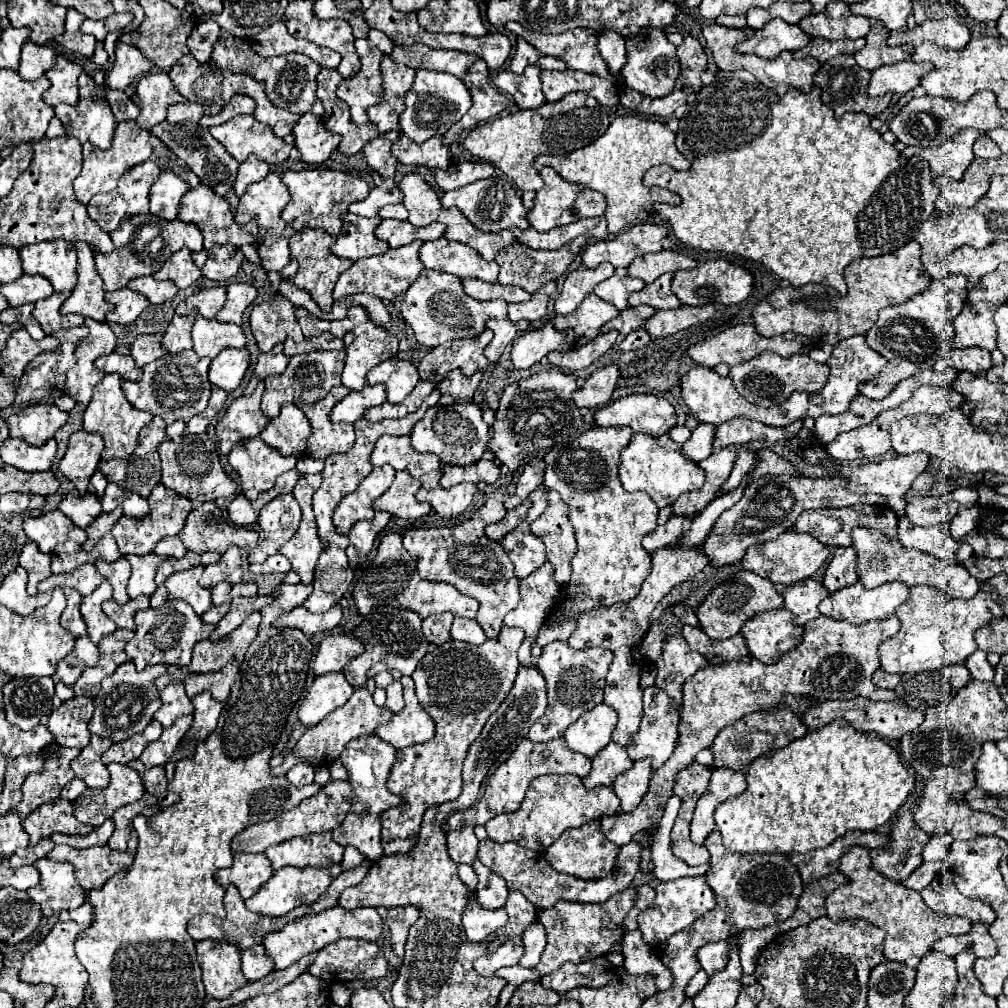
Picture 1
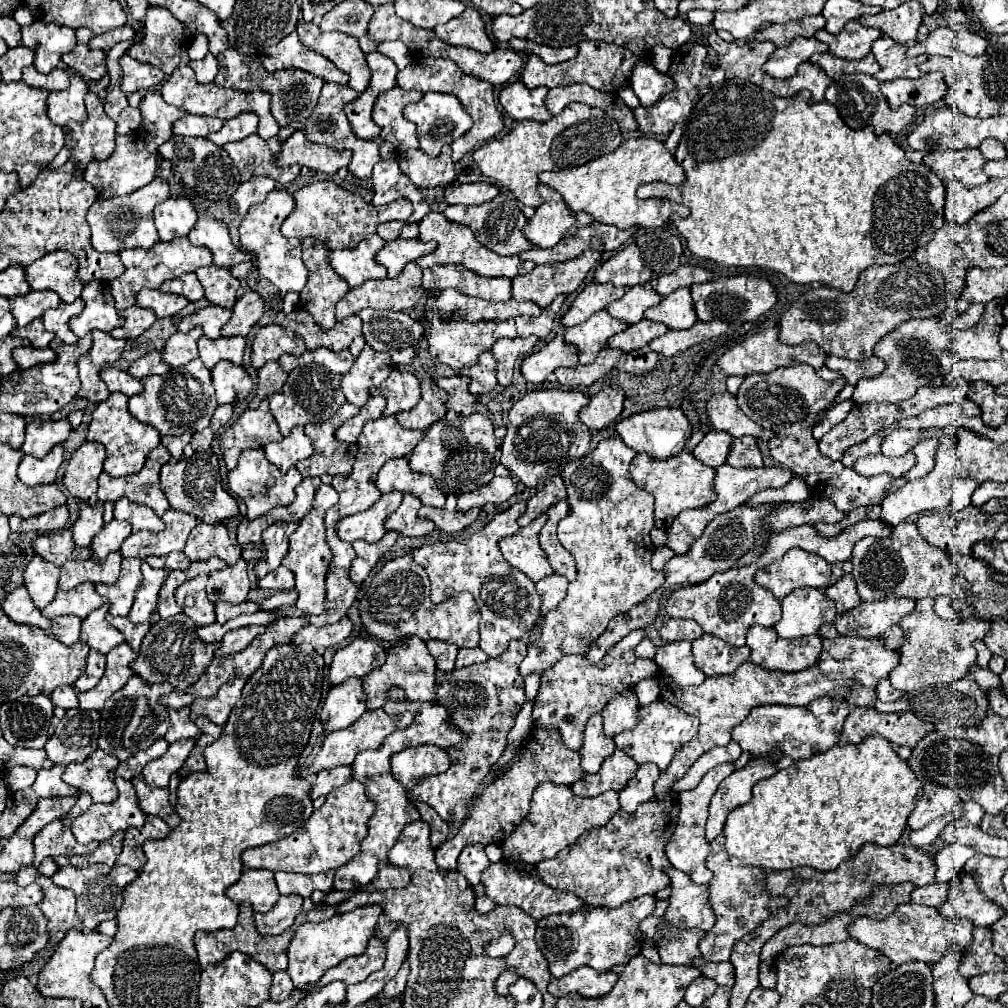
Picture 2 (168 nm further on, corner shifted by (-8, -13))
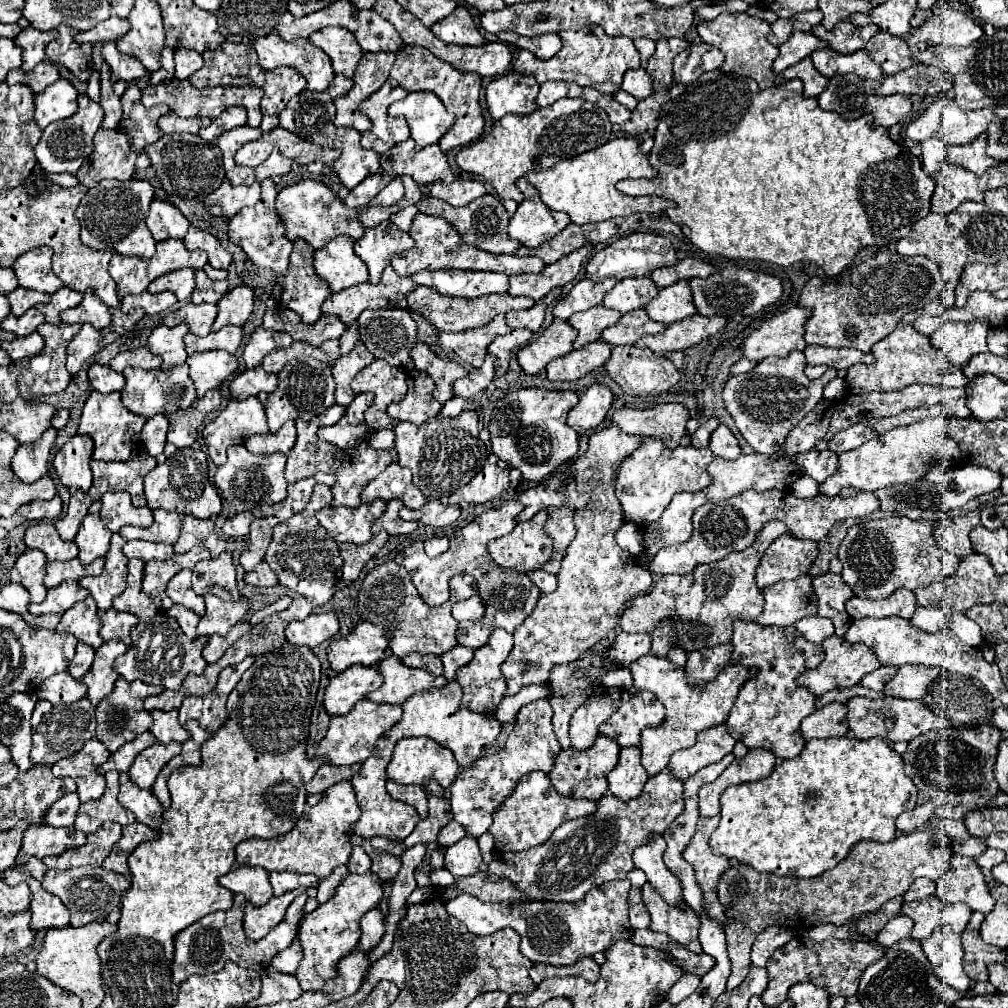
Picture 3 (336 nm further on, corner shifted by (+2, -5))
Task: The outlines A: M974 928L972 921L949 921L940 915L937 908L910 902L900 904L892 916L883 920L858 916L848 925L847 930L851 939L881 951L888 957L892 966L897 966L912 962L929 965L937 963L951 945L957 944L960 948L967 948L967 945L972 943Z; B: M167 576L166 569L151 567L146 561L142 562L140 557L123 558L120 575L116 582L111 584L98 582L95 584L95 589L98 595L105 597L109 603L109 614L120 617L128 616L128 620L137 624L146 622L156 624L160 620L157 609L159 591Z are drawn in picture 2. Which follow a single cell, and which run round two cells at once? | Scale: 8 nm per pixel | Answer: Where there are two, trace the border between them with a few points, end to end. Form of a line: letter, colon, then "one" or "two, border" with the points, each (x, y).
A: one
B: two, border (143, 562), (140, 565), (142, 580), (136, 590), (128, 615)

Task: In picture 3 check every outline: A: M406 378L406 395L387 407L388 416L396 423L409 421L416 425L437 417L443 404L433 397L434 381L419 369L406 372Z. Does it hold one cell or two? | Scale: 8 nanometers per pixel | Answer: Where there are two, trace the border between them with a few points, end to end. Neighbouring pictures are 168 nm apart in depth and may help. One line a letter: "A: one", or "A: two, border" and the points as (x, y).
A: one

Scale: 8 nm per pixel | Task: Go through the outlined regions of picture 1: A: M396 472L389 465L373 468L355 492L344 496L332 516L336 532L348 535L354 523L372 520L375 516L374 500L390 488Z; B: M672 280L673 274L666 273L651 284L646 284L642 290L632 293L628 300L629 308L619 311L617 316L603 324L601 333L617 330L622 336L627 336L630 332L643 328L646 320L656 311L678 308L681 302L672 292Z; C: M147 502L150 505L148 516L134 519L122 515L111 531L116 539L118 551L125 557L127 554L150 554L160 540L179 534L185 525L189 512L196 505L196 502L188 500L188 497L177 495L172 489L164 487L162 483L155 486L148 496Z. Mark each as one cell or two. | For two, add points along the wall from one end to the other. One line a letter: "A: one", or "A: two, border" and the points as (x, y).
A: one
B: two, border (629, 307), (647, 304), (656, 310)
C: one

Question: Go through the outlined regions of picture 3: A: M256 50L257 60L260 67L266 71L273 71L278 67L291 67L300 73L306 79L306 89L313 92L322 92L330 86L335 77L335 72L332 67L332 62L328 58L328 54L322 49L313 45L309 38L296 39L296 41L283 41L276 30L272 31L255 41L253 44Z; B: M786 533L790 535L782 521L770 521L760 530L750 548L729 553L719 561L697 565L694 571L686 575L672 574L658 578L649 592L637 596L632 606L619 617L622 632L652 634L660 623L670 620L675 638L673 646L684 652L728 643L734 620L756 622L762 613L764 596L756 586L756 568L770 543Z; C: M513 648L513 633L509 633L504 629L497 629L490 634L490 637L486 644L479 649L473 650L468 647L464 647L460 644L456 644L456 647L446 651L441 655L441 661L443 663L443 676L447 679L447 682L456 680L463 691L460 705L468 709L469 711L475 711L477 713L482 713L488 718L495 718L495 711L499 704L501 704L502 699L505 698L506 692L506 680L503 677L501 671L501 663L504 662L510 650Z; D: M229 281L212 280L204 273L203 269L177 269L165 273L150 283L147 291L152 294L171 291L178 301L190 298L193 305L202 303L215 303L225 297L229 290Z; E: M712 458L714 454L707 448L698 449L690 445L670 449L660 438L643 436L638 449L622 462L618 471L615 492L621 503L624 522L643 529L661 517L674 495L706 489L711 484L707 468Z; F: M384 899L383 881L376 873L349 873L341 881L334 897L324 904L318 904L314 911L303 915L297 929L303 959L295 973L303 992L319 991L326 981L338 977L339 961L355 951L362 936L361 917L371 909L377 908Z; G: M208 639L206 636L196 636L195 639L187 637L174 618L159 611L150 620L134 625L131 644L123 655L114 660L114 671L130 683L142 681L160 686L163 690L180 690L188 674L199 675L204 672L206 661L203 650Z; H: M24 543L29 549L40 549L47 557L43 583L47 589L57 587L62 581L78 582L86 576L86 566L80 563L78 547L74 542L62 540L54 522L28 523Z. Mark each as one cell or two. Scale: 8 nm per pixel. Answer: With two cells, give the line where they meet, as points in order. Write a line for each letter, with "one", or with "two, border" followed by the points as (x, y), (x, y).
A: one
B: one
C: two, border (474, 650), (472, 657), (455, 672), (455, 679)
D: two, border (196, 270), (194, 273), (195, 284), (190, 297)
E: one
F: one
G: one
H: two, border (76, 558), (50, 560), (47, 562)

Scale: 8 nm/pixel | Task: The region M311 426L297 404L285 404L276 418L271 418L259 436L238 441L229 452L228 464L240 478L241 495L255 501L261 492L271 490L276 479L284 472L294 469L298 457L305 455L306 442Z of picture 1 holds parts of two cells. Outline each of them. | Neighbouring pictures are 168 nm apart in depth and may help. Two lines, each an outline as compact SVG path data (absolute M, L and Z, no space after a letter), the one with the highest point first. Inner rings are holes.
M285 404L276 418L260 432L260 438L282 456L301 457L305 455L306 442L311 426L304 412L297 404Z
M262 438L238 441L229 452L228 464L240 478L241 495L255 501L261 492L271 490L276 479L294 469L298 457L282 456L266 445Z

